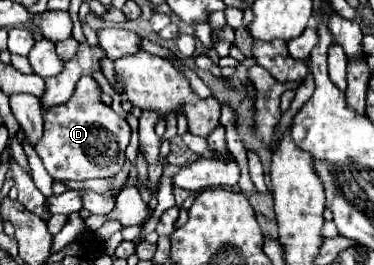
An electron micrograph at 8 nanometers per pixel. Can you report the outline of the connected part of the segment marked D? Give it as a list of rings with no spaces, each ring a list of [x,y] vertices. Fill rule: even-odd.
[[[83,76],[75,88],[75,94],[65,104],[43,112],[45,130],[41,140],[35,144],[35,152],[53,180],[113,178],[123,168],[131,128],[127,120],[115,114],[111,106],[105,106],[99,96],[99,84],[93,78]]]

